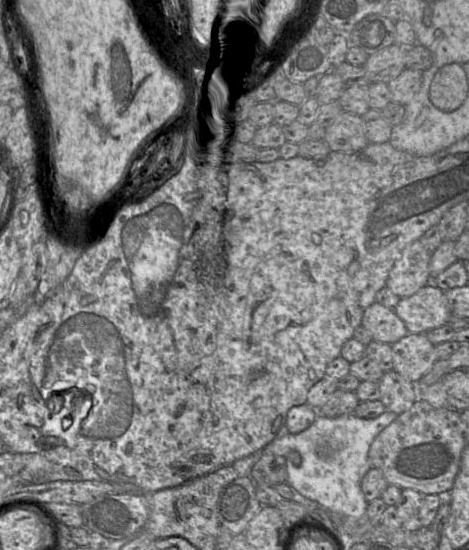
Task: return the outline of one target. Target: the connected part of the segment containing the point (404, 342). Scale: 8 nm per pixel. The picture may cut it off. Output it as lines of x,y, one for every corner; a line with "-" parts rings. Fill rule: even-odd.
408,334
391,345
393,371
418,384
438,361
436,348
426,334

